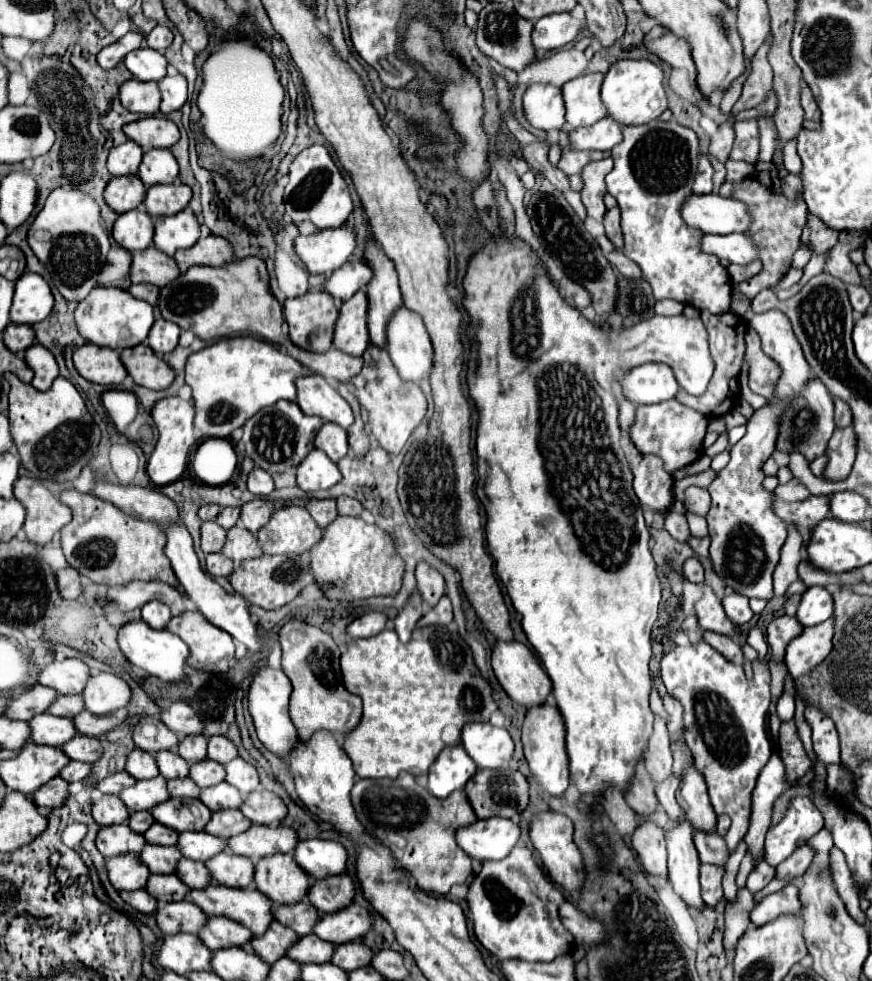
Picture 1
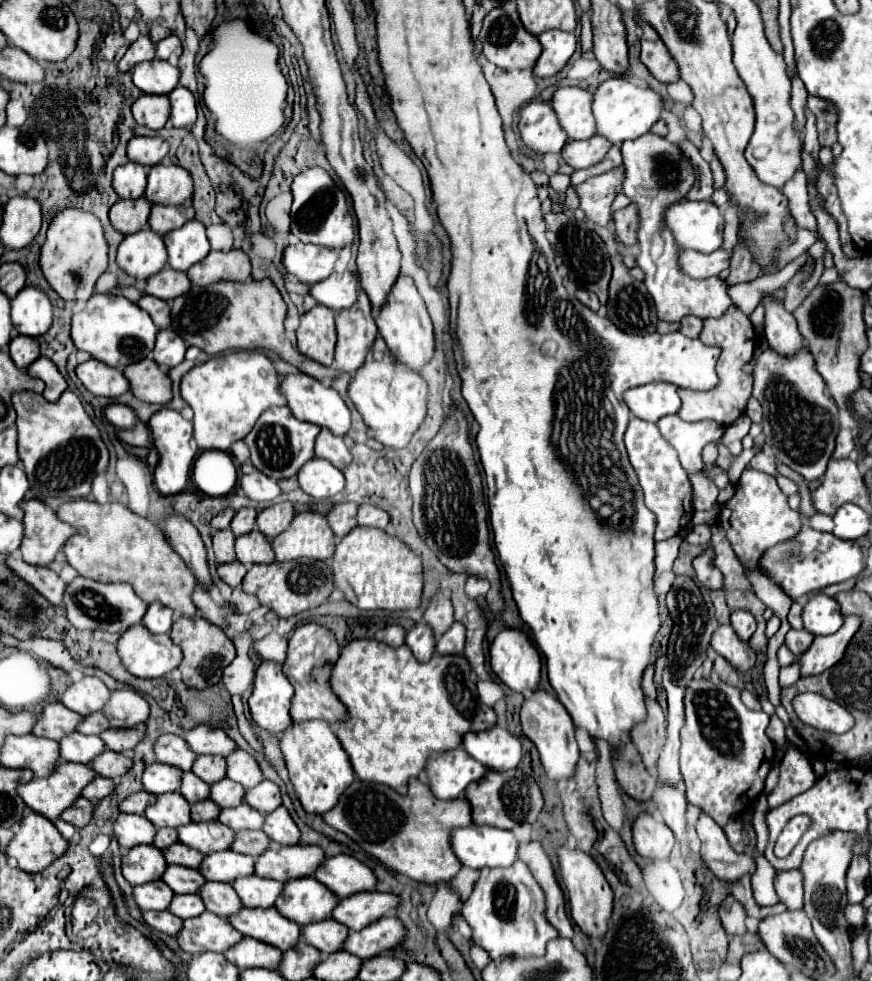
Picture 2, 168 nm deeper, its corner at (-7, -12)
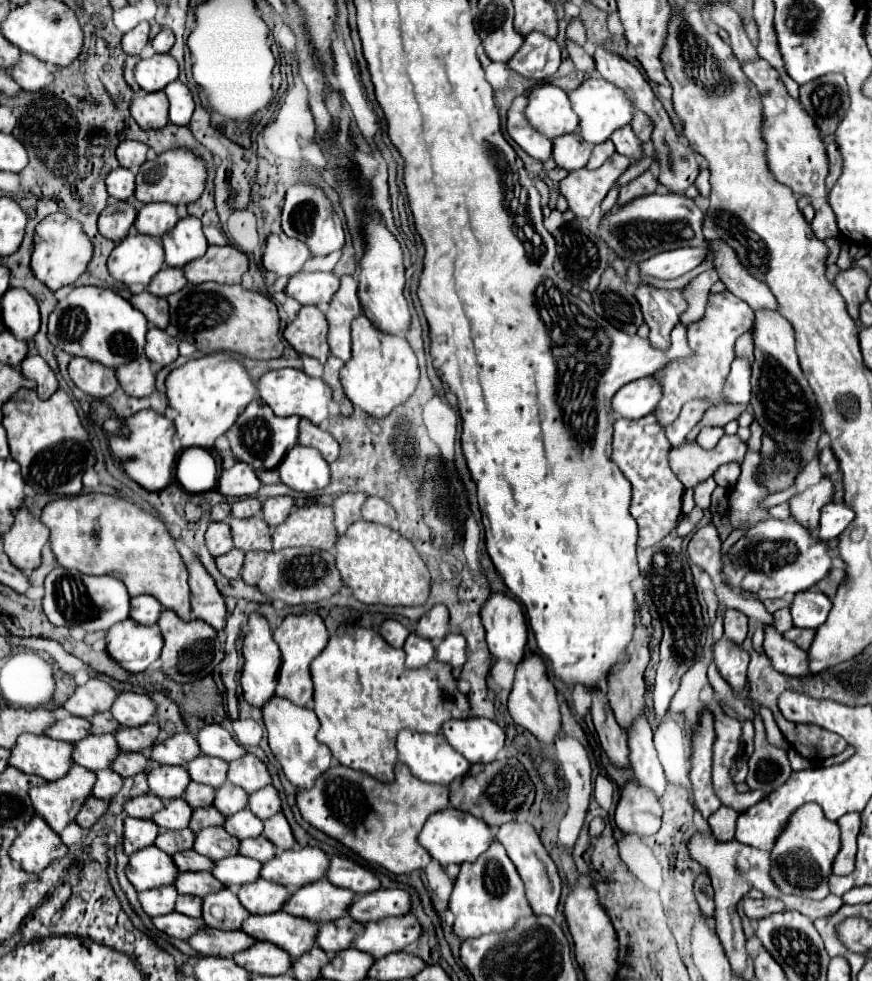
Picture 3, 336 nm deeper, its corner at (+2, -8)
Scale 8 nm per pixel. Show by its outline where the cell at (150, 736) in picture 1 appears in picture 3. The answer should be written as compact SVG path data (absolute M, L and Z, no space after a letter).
M176 733L168 737L164 743L156 743L150 749L150 757L160 765L186 767L186 763L198 755L200 755L200 749L196 747L196 739L190 733Z

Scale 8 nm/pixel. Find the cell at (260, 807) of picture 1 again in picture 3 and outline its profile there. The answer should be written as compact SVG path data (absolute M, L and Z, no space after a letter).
M276 813L264 821L262 835L270 843L274 843L278 849L292 849L292 845L294 845L292 843L292 829L290 829L290 825L282 813Z

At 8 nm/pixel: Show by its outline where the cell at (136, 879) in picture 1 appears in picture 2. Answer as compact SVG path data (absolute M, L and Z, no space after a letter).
M163 881L145 883L145 885L139 885L133 889L133 897L143 911L165 911L165 909L169 909L173 895L175 893L171 891L171 887L165 885Z

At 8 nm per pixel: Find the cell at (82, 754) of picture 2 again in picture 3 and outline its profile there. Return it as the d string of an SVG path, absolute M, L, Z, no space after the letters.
M88 735L72 743L72 761L90 771L100 771L110 767L118 751L112 735Z

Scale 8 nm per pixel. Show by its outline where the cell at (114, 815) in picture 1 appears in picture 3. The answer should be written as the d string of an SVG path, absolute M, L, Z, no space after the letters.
M124 817L124 841L122 841L124 853L132 855L138 849L154 845L156 833L160 833L160 829L150 819Z

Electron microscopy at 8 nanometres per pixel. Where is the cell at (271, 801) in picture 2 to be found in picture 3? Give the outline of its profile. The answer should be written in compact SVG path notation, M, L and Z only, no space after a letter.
M272 785L262 787L260 791L254 791L248 795L248 807L252 809L252 813L256 817L260 817L262 821L272 817L276 811L280 811L280 797L278 791Z

